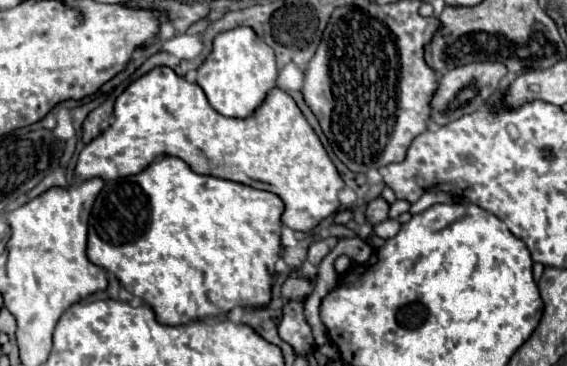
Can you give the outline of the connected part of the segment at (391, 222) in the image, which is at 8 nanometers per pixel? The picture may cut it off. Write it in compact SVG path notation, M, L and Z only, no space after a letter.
M387 219L387 221L381 221L379 225L373 225L373 233L381 239L389 239L389 237L395 237L399 227L401 225L399 225L397 219Z

